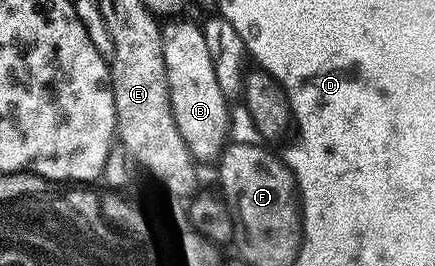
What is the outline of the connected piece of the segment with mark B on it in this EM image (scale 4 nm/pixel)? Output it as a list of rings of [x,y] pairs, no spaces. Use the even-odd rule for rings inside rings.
[[[169,18],[161,24],[163,62],[167,66],[171,110],[175,114],[175,126],[179,126],[179,134],[183,134],[183,142],[187,142],[191,154],[198,161],[212,161],[220,157],[222,148],[230,139],[231,104],[216,81],[216,66],[207,50],[202,25],[179,19]]]

